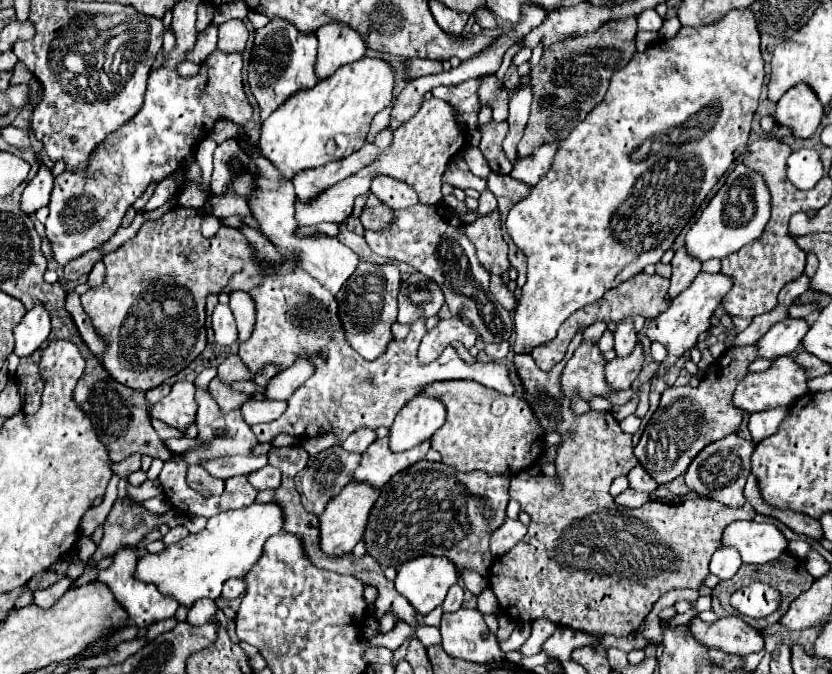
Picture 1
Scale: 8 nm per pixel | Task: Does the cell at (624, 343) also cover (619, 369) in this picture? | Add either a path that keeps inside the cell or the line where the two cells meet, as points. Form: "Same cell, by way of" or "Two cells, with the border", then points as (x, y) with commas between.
Two cells, with the border (617, 357), (625, 359), (625, 357), (631, 356), (638, 342)

